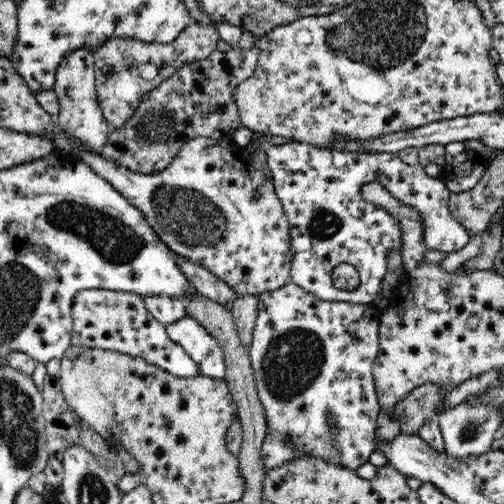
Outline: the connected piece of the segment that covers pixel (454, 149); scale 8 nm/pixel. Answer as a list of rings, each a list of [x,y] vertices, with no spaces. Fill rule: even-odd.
[[[479,140],[456,141],[445,146],[441,178],[450,192],[472,190],[490,164],[488,146]]]

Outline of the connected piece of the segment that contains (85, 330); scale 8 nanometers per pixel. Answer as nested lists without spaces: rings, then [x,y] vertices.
[[[99,288],[80,290],[73,296],[71,311],[74,318],[71,346],[121,352],[157,366],[176,378],[196,378],[200,375],[196,361],[184,347],[170,339],[166,327],[146,308],[143,296]]]

